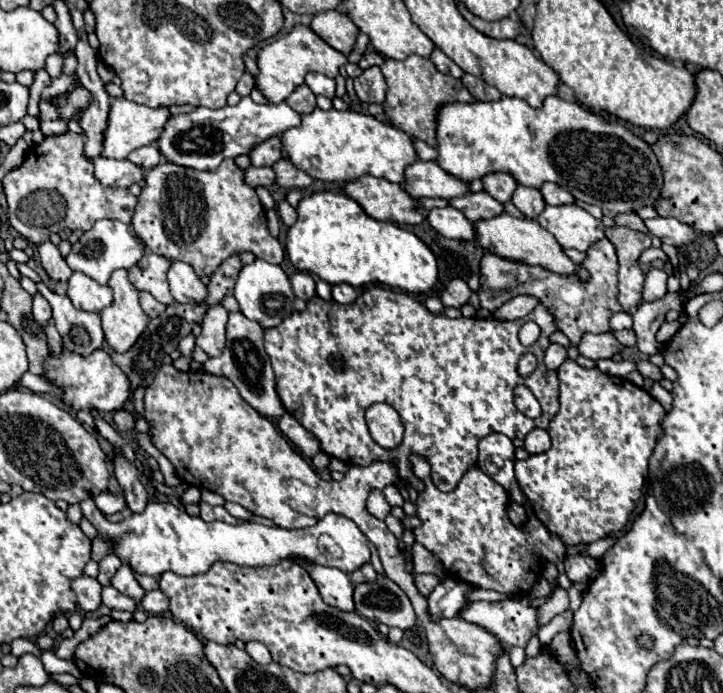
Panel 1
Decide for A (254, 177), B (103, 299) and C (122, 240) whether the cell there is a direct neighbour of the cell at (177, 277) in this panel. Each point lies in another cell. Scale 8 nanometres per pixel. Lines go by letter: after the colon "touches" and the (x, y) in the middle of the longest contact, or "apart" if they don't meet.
A: apart
B: apart
C: apart

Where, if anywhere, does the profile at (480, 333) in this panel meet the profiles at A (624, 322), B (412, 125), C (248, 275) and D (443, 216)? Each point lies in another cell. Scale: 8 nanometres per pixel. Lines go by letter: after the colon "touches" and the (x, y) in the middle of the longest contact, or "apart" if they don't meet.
A: apart
B: apart
C: touches (280, 322)
D: apart

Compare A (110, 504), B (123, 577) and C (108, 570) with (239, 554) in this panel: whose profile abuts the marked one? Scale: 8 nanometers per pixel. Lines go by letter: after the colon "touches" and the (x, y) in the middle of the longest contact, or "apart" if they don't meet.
A: touches (97, 506)
B: touches (131, 567)
C: touches (118, 557)

